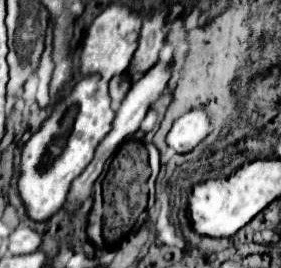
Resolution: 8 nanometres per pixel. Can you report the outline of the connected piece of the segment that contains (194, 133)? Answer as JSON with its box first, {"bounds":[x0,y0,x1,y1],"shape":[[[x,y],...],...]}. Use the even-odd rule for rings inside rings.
{"bounds":[167,108,211,154],"shape":[[[195,108],[175,120],[171,132],[167,134],[167,144],[177,154],[191,152],[211,134],[211,118],[203,108]]]}

